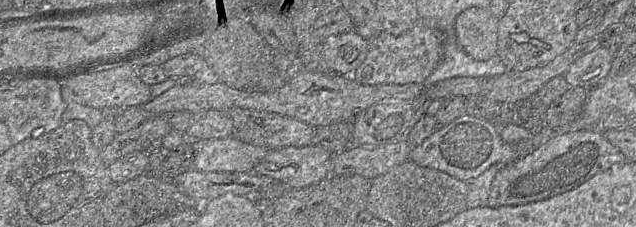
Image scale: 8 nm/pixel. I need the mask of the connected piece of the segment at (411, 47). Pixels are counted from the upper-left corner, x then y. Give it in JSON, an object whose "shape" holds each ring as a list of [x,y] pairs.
{"shape":[[[421,18],[413,28],[398,36],[382,31],[375,38],[367,41],[369,47],[366,59],[351,75],[362,84],[423,84],[442,56],[442,44],[439,37],[422,23]]]}

